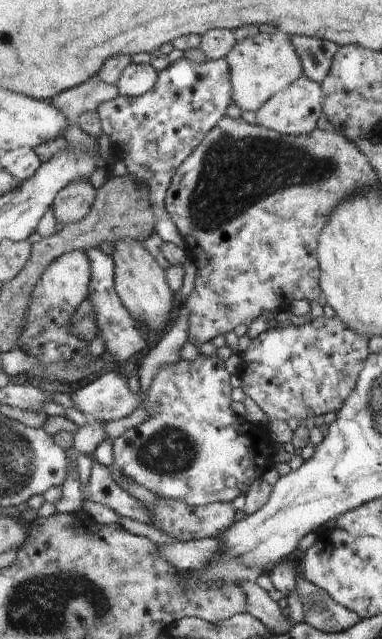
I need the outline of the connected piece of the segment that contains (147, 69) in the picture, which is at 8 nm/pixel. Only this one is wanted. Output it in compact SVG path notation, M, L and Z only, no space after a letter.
M131 63L122 74L117 88L121 96L133 98L155 90L160 72L149 63Z

